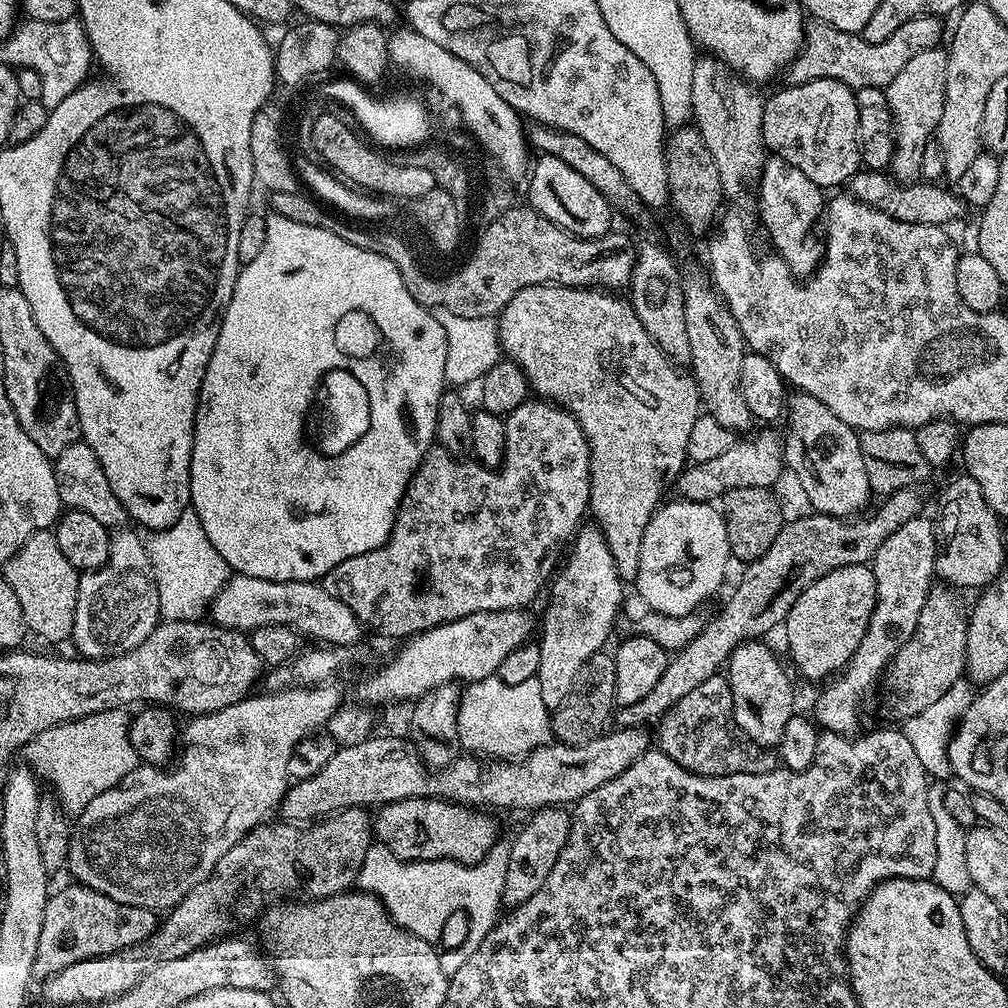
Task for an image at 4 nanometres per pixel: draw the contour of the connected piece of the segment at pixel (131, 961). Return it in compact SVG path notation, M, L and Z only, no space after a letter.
M347 808L341 812L334 812L331 816L324 817L301 826L296 822L265 822L259 824L254 830L250 830L222 858L218 858L218 866L182 902L178 902L163 917L162 923L157 927L156 935L141 944L135 944L129 948L118 950L109 956L90 958L82 962L74 962L74 966L66 966L66 970L58 970L53 976L47 977L44 984L44 1000L48 1004L88 1004L95 1006L103 1000L113 1000L121 996L123 992L129 992L141 976L145 976L150 966L155 966L170 958L182 958L194 950L204 947L205 944L213 943L217 938L229 935L239 924L247 920L255 921L261 915L262 908L256 903L260 900L260 892L272 892L275 888L284 888L288 884L288 875L291 872L301 872L300 880L305 884L305 897L312 900L325 900L327 896L339 896L351 889L357 883L357 876L363 860L370 856L368 847L374 844L374 820L365 809Z

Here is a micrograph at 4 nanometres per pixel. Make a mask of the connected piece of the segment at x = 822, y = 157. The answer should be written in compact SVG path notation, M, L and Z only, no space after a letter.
M830 78L784 86L781 92L765 99L762 138L771 155L790 162L794 170L802 170L819 188L831 190L839 184L847 185L862 167L855 91Z

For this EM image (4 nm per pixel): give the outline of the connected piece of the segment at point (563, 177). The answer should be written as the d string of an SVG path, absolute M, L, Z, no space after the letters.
M541 155L540 161L533 163L528 180L527 203L536 212L541 212L550 222L564 228L570 235L579 236L582 240L595 240L607 236L613 227L614 209L573 167L562 162L561 158Z

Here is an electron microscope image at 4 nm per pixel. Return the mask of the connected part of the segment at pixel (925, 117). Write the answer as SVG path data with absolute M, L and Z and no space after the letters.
M943 47L924 48L920 52L913 52L910 62L898 70L894 82L890 82L884 89L886 98L890 102L892 111L892 121L894 122L894 154L890 165L891 175L901 182L916 182L921 179L922 153L926 151L926 146L933 143L934 133L938 122L942 118L942 106L944 105L944 95L946 94L946 62L948 53Z

